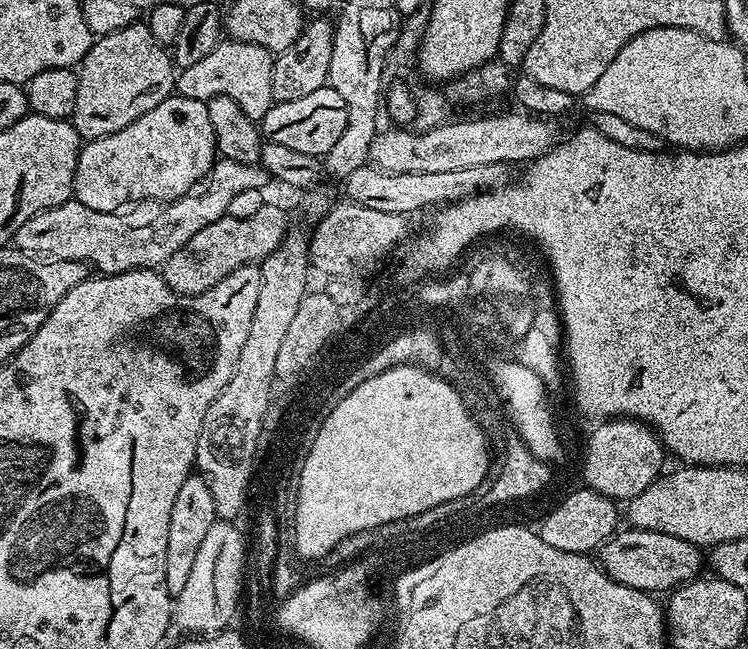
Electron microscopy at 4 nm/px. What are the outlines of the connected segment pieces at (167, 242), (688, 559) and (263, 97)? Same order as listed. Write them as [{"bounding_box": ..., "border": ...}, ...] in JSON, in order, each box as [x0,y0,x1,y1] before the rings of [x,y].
[{"bounding_box":[14,158,269,276],"border":[[[220,158],[206,177],[208,189],[205,192],[193,190],[172,201],[137,200],[123,210],[108,213],[99,213],[73,198],[22,222],[16,231],[14,244],[21,252],[37,258],[87,262],[93,269],[96,267],[97,273],[106,276],[135,268],[159,269],[170,254],[174,254],[174,250],[182,250],[198,230],[227,216],[230,201],[242,194],[242,190],[263,189],[269,180],[268,173],[259,163],[243,164]]]},{"bounding_box":[598,526,706,594],"border":[[[631,526],[617,531],[615,536],[611,536],[605,544],[598,549],[598,563],[603,568],[604,573],[614,582],[622,586],[630,586],[634,590],[651,592],[653,594],[671,593],[672,589],[679,588],[681,584],[688,584],[701,575],[700,567],[705,567],[706,560],[700,557],[701,549],[697,545],[686,542],[682,538],[674,538],[674,534],[662,534],[658,530],[642,530]]]},{"bounding_box":[175,38,273,122],"border":[[[231,38],[221,39],[206,58],[194,62],[194,66],[179,69],[175,91],[186,98],[209,101],[213,96],[234,98],[238,106],[252,120],[259,122],[273,106],[270,78],[273,53],[254,42],[242,42]]]}]

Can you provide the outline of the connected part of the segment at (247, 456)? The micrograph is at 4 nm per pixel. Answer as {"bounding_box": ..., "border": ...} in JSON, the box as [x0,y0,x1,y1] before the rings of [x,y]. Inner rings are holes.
{"bounding_box":[195,230,310,521],"border":[[[296,230],[289,231],[284,241],[270,253],[265,260],[259,261],[262,274],[262,286],[258,293],[258,303],[254,305],[254,318],[250,321],[250,331],[246,343],[242,346],[242,354],[238,357],[238,366],[234,370],[234,378],[226,382],[222,394],[214,398],[210,410],[206,410],[206,418],[202,418],[202,430],[198,434],[198,450],[195,467],[199,469],[210,486],[210,494],[214,498],[214,510],[222,520],[235,521],[236,515],[249,503],[248,486],[252,483],[258,434],[262,434],[262,422],[266,418],[268,408],[274,399],[272,380],[277,379],[275,363],[281,349],[283,338],[290,332],[291,322],[298,312],[304,297],[309,295],[308,272],[310,273],[310,240]]]}

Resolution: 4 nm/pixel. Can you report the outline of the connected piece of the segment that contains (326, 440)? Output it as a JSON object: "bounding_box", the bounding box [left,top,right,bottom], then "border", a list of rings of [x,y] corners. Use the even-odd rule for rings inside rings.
{"bounding_box":[294,363,484,556],"border":[[[415,363],[394,365],[385,372],[366,378],[350,390],[322,421],[318,438],[314,438],[314,446],[310,446],[302,470],[298,474],[298,483],[294,488],[294,541],[300,545],[300,552],[316,556],[316,552],[332,548],[332,544],[336,544],[340,536],[345,536],[347,532],[356,532],[356,528],[371,531],[383,524],[394,523],[395,520],[405,520],[410,512],[420,512],[420,508],[428,508],[428,504],[436,504],[436,500],[448,500],[448,496],[460,496],[460,492],[468,492],[468,488],[472,488],[472,484],[480,480],[480,472],[484,472],[484,440],[480,439],[480,432],[474,427],[474,422],[470,422],[470,416],[471,413],[452,382]]]}

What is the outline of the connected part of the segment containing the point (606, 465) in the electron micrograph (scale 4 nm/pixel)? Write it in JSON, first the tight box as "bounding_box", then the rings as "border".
{"bounding_box":[587,424,666,502],"border":[[[610,424],[596,433],[588,450],[587,477],[601,490],[598,494],[617,502],[634,499],[662,474],[666,449],[646,424]]]}

